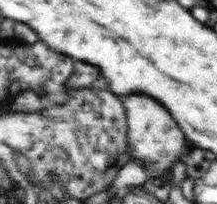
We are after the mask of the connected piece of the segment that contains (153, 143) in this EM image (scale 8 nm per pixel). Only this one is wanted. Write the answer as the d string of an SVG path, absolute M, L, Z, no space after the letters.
M129 95L120 99L125 108L127 138L129 138L130 159L145 163L149 180L165 179L177 157L184 157L187 139L173 121L173 117L157 103L145 95Z

